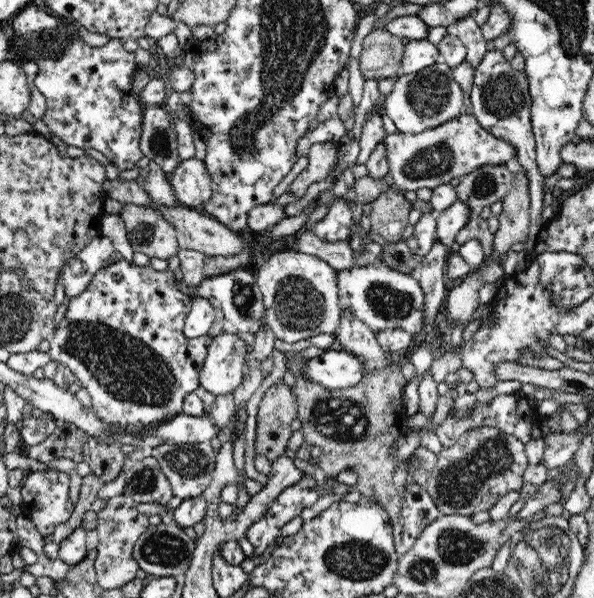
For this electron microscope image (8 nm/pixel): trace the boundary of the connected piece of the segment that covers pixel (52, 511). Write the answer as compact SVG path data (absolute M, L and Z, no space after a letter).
M49 469L45 471L29 471L23 486L21 487L21 513L26 515L35 524L41 535L53 533L53 529L61 523L67 523L73 513L75 503L69 496L70 477L63 471Z

